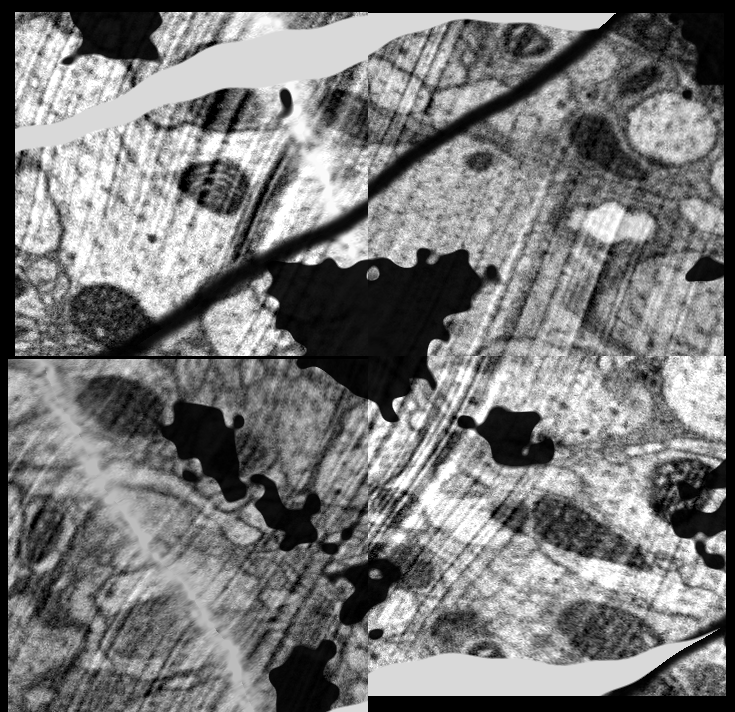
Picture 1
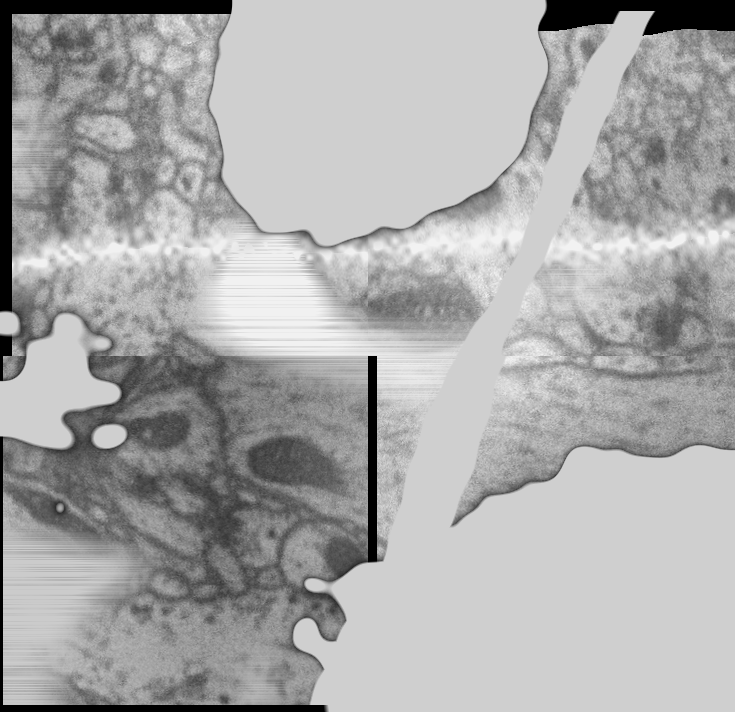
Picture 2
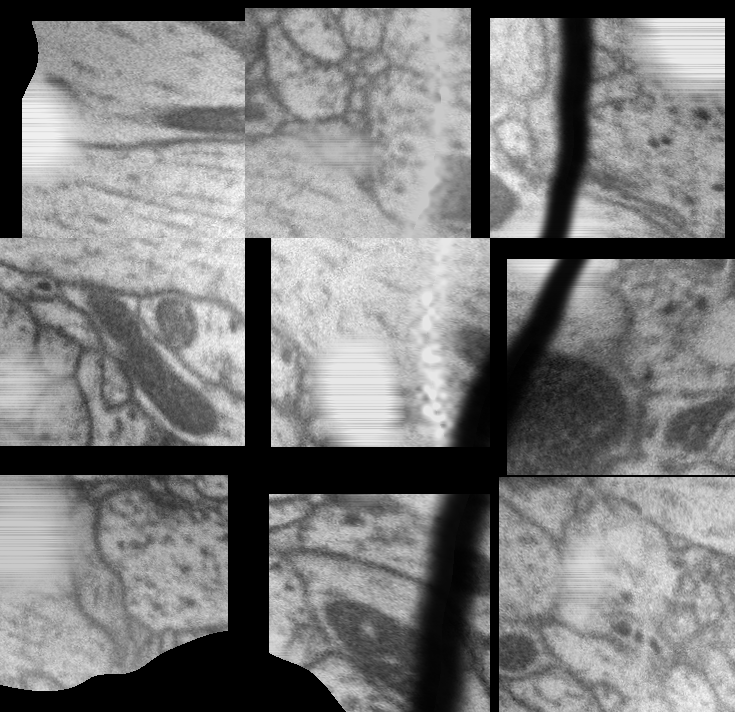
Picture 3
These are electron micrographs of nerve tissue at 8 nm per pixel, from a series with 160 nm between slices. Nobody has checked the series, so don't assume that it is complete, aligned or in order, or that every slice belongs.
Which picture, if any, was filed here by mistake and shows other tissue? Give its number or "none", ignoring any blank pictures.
1

